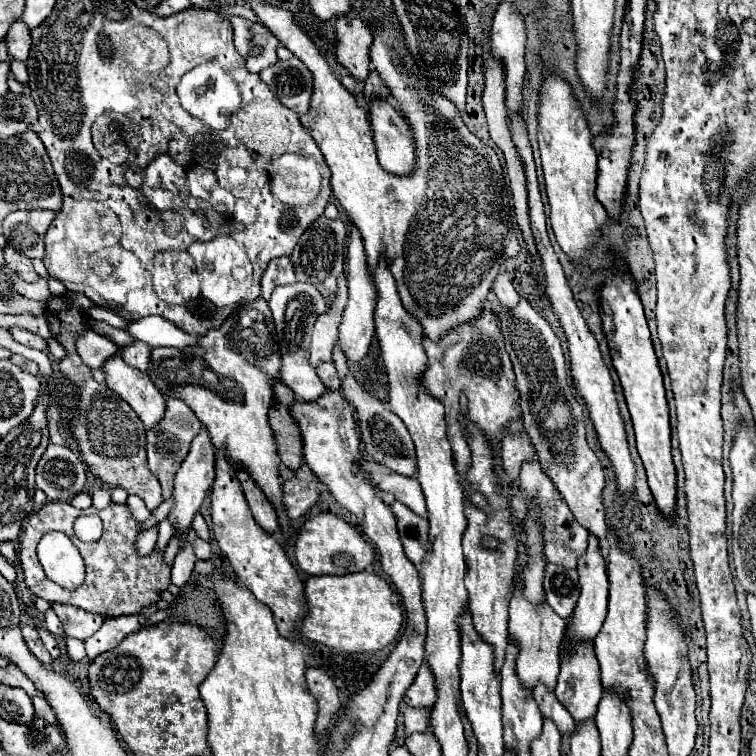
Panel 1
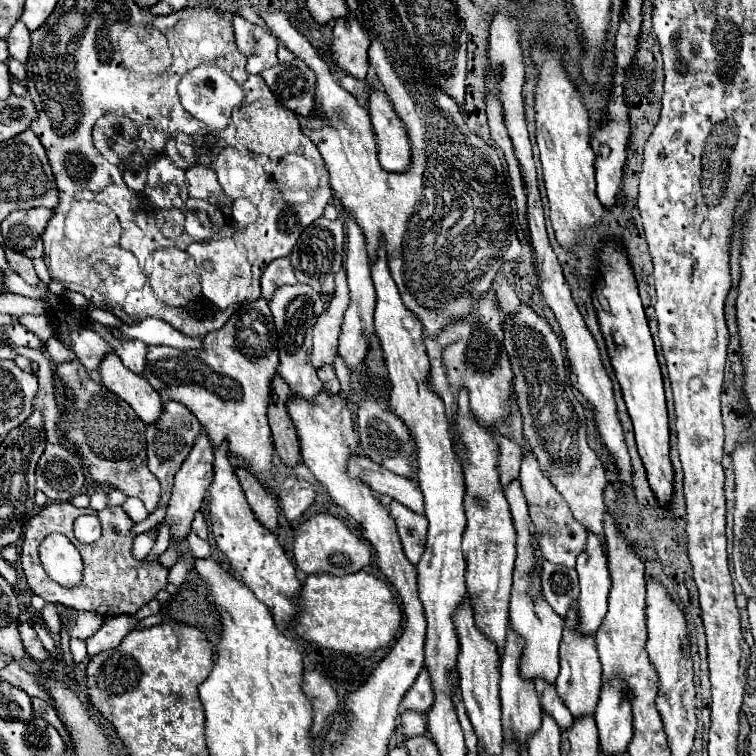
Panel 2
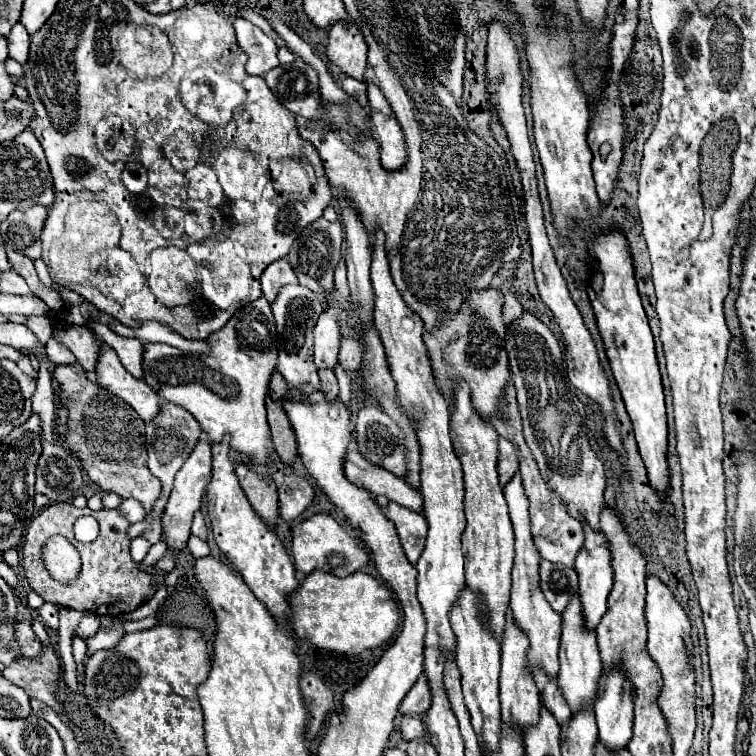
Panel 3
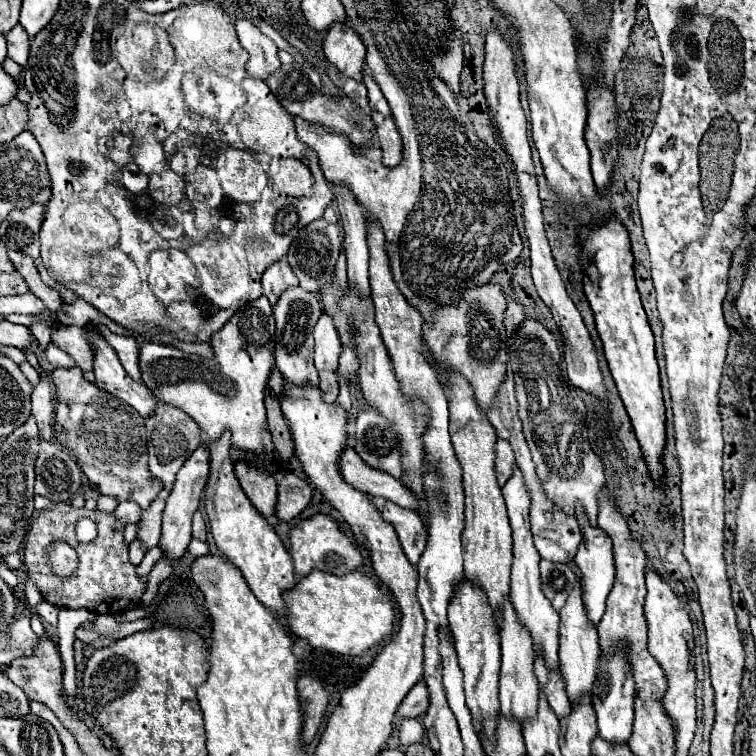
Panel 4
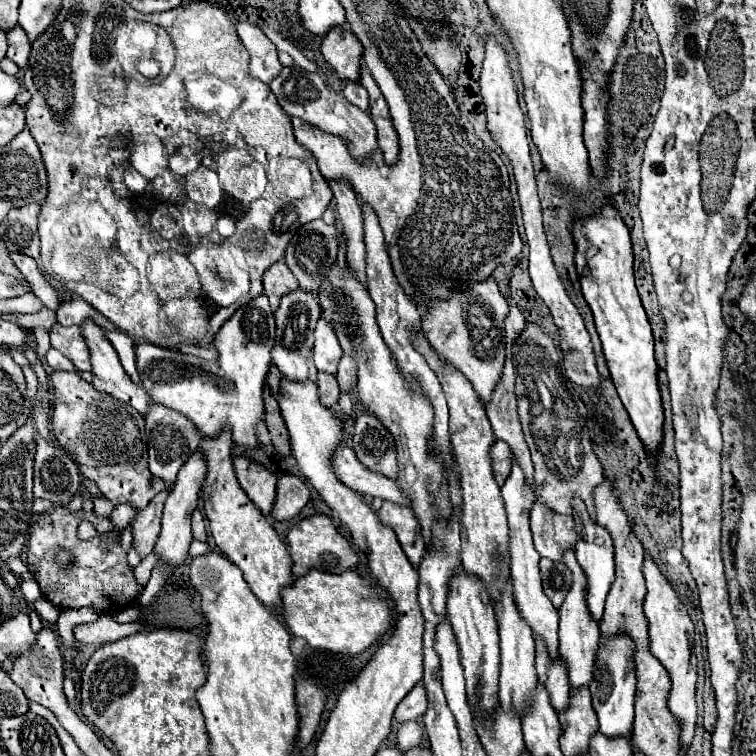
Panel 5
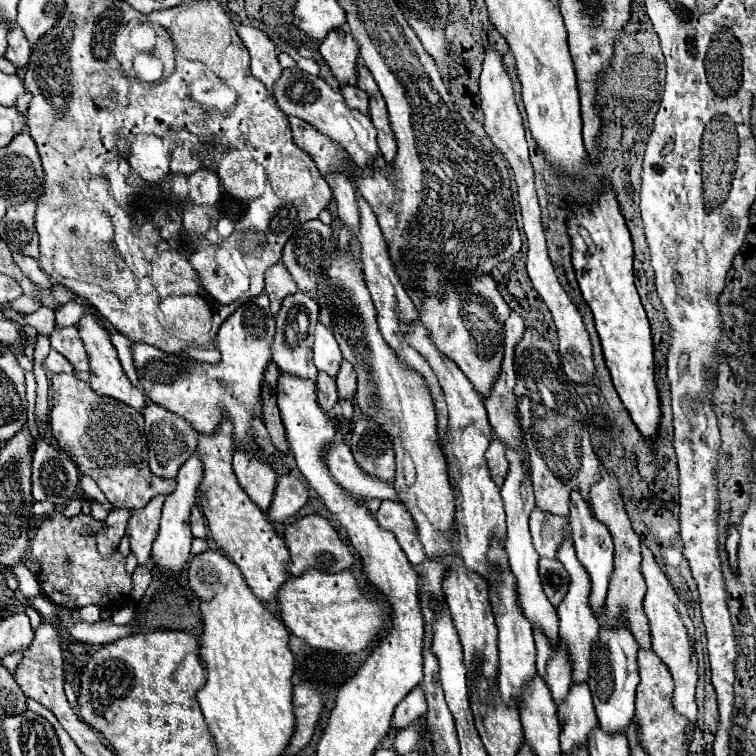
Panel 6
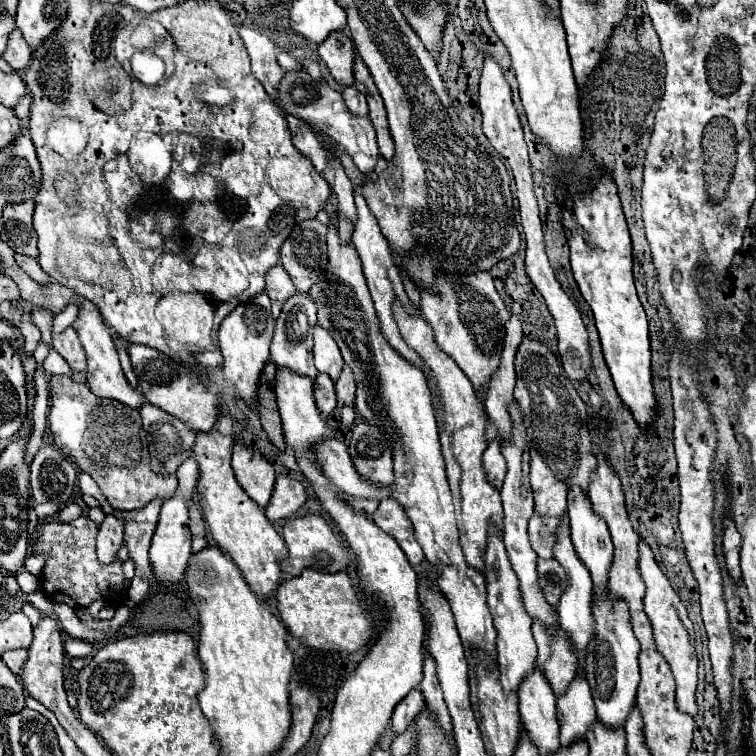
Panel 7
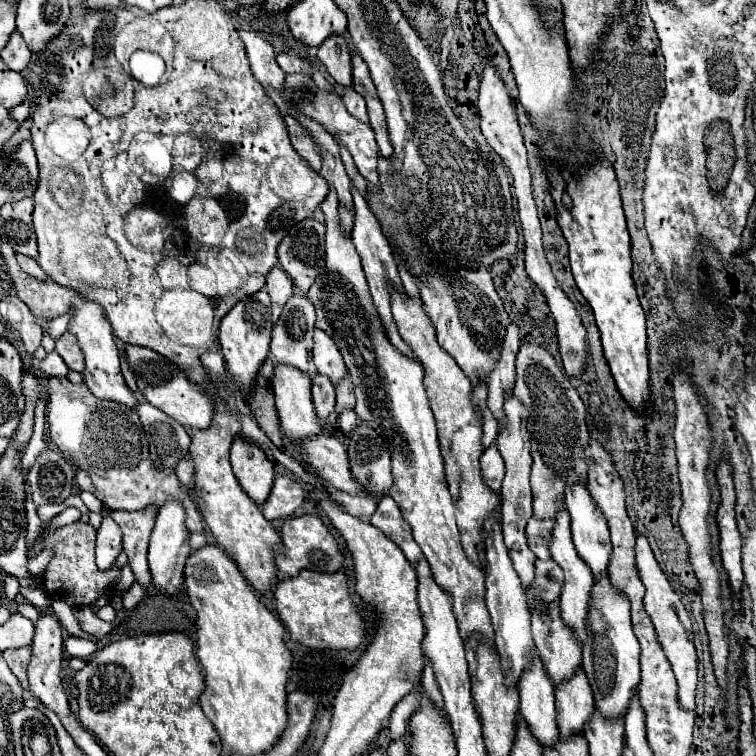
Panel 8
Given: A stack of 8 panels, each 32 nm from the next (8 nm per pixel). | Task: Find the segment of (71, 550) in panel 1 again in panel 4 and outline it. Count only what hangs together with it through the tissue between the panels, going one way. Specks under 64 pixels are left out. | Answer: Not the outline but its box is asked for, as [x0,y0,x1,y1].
[48,540,78,578]

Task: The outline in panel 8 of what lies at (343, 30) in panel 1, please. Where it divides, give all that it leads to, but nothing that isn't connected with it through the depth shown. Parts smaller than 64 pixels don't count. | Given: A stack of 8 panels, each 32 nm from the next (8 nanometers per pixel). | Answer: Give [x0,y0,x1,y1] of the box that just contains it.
[316,36,352,86]

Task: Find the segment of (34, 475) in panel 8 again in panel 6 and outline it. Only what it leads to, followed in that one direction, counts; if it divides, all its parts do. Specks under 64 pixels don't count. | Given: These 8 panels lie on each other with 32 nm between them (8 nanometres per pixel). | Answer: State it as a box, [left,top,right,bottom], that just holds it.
[32,438,80,506]

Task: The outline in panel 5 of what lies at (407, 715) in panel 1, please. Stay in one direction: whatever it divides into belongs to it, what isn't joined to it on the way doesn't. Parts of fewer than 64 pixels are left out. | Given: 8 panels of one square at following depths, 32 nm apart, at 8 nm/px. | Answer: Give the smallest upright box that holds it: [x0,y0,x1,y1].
[398,720,424,752]

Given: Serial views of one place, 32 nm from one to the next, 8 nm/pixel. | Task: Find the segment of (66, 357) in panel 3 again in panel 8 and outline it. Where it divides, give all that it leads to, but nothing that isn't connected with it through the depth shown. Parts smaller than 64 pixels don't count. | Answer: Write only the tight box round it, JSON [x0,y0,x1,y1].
[36,352,70,376]

